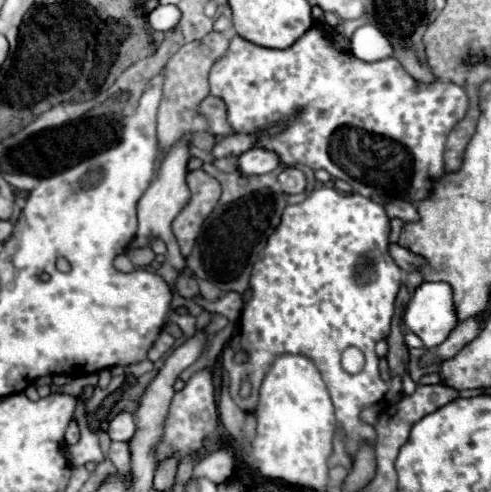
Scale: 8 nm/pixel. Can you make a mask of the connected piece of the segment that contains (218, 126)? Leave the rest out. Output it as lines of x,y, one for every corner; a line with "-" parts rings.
207,96
201,104
201,112
199,112
209,126
209,132
213,132
215,136
229,136
233,130
227,122
227,110
225,110
225,102
217,96

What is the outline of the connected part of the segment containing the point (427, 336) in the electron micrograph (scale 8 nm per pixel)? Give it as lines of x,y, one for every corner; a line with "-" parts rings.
423,282
405,310
405,326
415,332
427,348
443,344
457,322
453,288
447,282

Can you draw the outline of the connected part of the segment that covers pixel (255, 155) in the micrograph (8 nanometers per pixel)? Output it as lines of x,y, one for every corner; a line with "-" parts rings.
259,146
239,156
239,170
243,170
245,174
267,174
267,172
273,172
279,164
281,160
277,152
265,150

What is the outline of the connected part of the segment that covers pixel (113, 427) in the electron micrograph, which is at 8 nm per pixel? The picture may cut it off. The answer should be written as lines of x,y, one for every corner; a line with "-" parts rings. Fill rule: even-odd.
121,412
117,414
111,422
109,422
109,430
107,434
111,436
111,440
131,440
135,434
135,420
133,414
129,412

